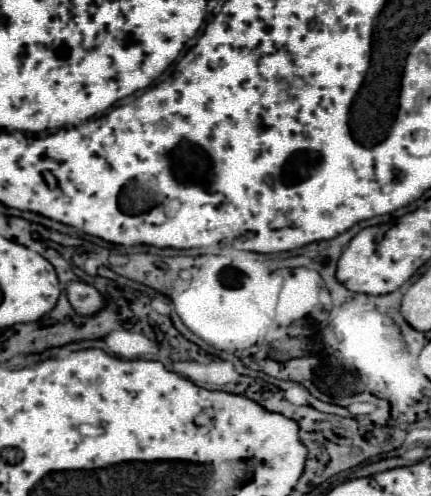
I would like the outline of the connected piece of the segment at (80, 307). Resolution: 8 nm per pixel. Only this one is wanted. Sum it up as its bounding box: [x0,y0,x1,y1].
[65,282,103,316]

